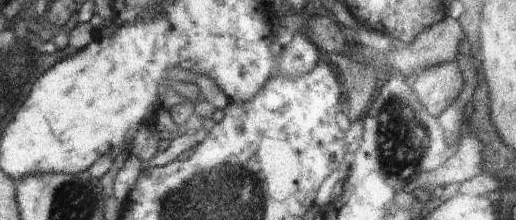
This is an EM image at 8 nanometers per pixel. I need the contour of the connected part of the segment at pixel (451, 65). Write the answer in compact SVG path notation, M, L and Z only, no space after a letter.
M456 60L423 70L419 68L413 76L413 90L433 116L439 116L457 100L457 96L463 92L463 83Z

